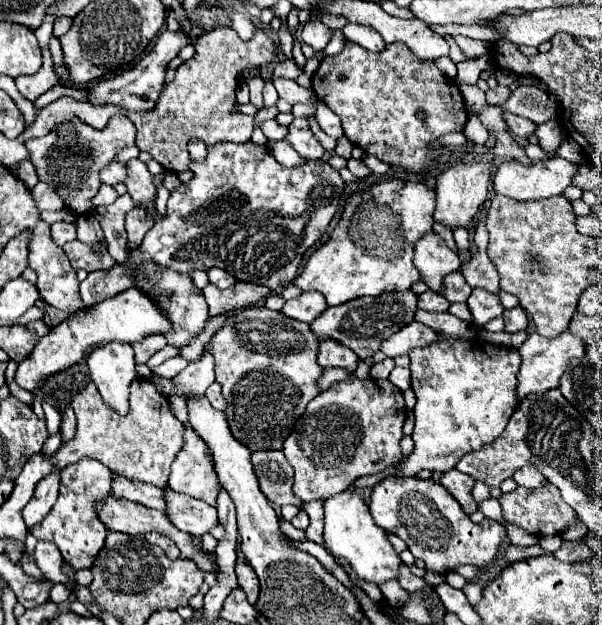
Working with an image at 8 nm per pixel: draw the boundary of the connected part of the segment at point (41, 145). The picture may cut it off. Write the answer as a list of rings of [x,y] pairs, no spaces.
[[[115,115],[115,119],[111,119],[103,131],[97,131],[75,119],[73,123],[59,125],[57,131],[51,131],[41,139],[27,139],[25,145],[31,153],[31,161],[39,179],[55,185],[67,209],[71,209],[73,213],[87,213],[93,207],[91,197],[99,191],[101,185],[99,169],[111,163],[123,147],[135,145],[135,135],[137,129],[133,121],[125,115]]]

